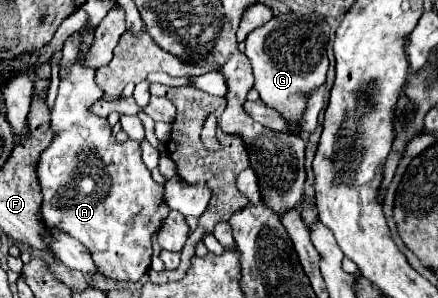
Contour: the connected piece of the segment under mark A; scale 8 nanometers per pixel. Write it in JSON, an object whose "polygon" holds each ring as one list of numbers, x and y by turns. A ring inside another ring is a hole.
{"polygon":[[92,30,82,32,74,64,60,70,58,96,52,108,56,136,40,154,38,164,38,182,44,198,42,218,82,242,100,274,112,280,136,282,150,268,152,234,158,232,170,208,164,202,164,186,152,180,142,162,138,142,116,142,108,120,88,110,104,96,94,80,96,70,82,66,92,34],[86,176,90,180,84,180]]}

